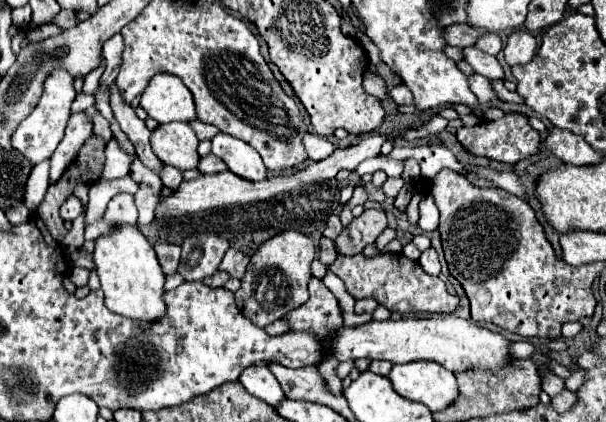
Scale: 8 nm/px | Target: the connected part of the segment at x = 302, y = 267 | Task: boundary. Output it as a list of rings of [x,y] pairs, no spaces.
[[[289,230],[277,234],[273,240],[261,244],[261,248],[251,256],[249,268],[241,278],[241,288],[235,292],[237,308],[255,326],[265,328],[267,324],[283,318],[287,312],[299,308],[307,302],[307,282],[311,278],[311,262],[315,258],[313,242],[301,232]]]

